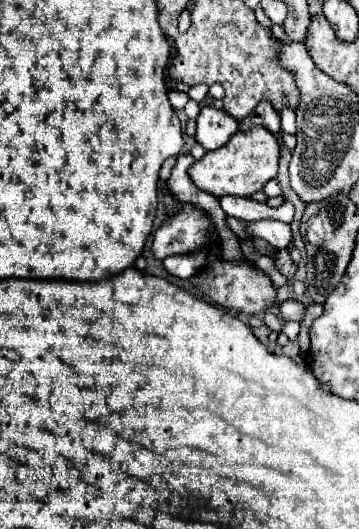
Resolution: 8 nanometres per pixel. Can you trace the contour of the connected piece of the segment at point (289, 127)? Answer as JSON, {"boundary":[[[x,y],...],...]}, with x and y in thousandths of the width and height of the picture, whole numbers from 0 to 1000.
{"boundary":[[[791,202],[786,206],[786,251],[808,251],[819,255],[825,251],[825,233],[819,233],[819,210]]]}

